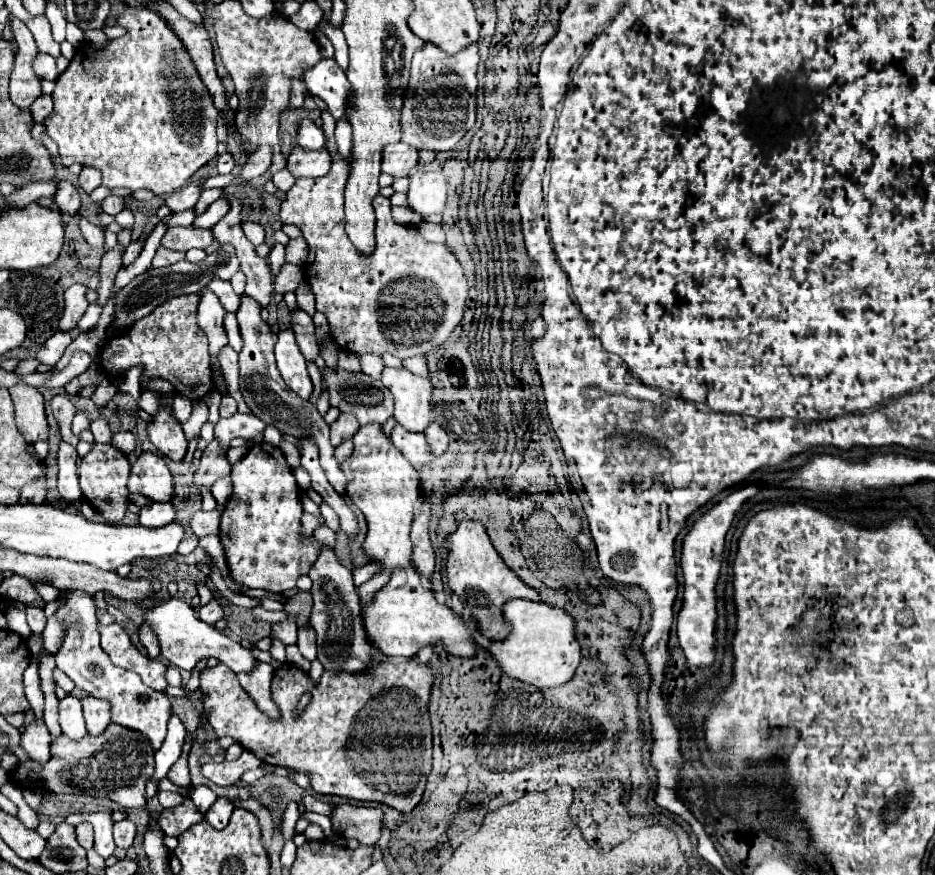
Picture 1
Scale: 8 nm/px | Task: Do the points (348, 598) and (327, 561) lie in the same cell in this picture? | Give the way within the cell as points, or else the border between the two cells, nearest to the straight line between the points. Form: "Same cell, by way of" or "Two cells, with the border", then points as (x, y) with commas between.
Same cell, by way of (338, 580)

